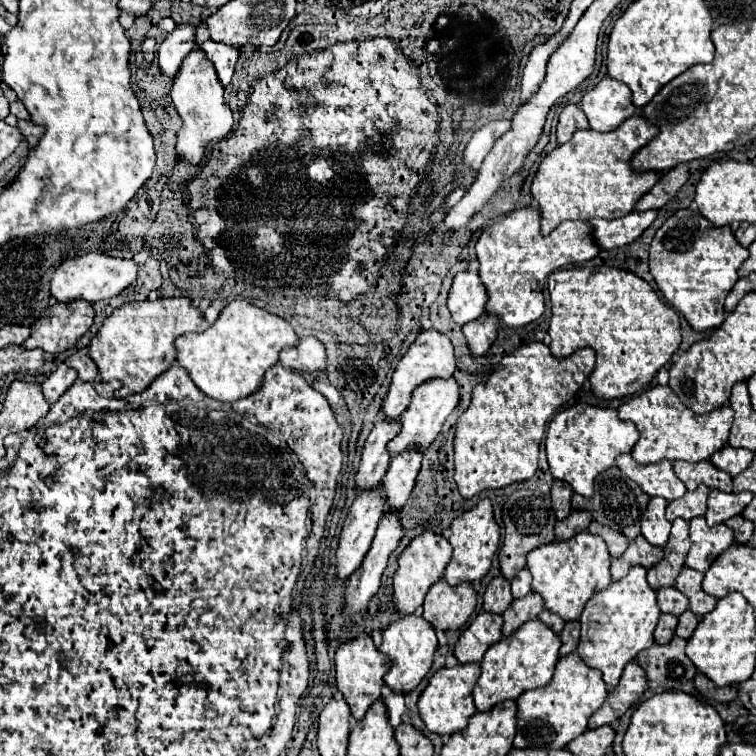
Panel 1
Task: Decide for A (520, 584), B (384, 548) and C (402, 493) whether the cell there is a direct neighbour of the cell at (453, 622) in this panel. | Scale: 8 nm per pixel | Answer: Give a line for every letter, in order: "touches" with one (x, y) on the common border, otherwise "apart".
A: apart
B: apart
C: apart

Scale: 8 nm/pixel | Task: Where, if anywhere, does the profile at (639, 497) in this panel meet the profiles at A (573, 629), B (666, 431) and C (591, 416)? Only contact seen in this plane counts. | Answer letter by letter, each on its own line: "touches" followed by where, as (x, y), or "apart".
A: apart
B: apart
C: touches (594, 484)

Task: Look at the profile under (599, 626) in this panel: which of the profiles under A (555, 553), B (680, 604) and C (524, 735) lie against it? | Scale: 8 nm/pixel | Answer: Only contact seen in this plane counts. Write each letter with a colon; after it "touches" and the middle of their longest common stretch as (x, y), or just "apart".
A: touches (589, 599)
B: touches (657, 603)
C: touches (593, 668)

